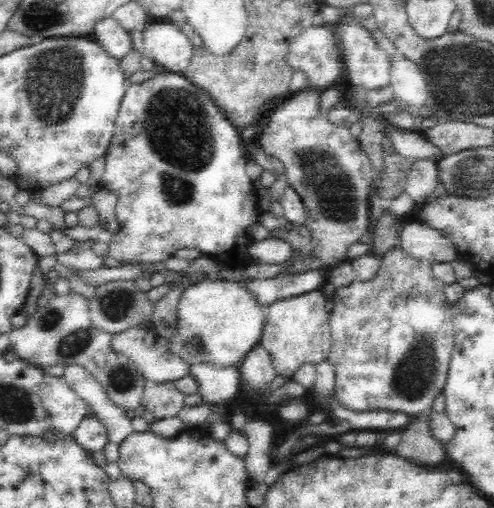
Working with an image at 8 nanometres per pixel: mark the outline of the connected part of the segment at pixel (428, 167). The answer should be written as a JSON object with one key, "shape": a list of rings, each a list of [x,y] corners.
{"shape":[[[426,156],[411,158],[405,192],[415,203],[419,203],[433,192],[438,178],[438,158]]]}

